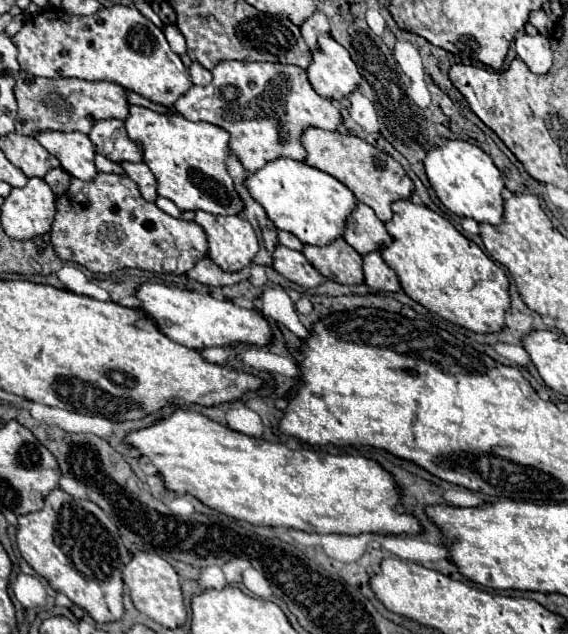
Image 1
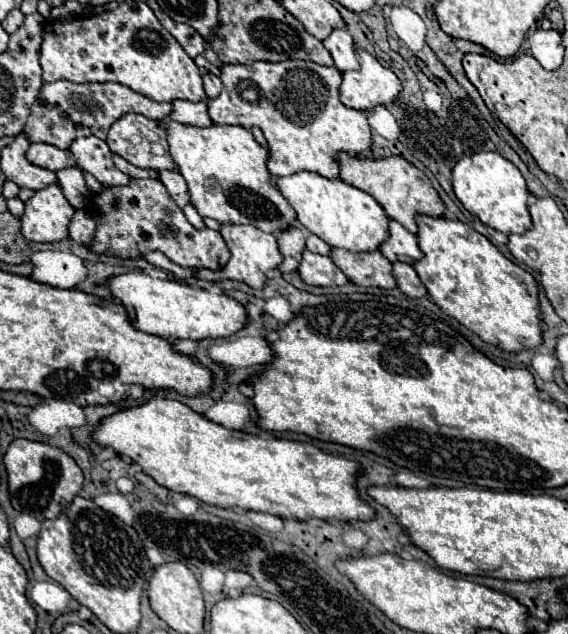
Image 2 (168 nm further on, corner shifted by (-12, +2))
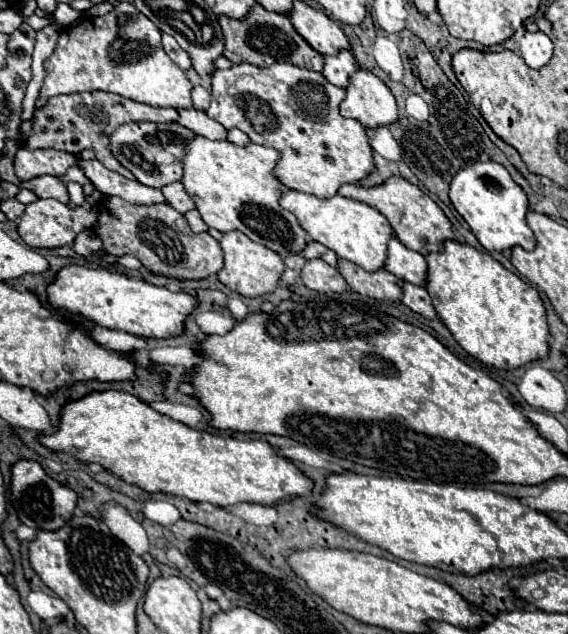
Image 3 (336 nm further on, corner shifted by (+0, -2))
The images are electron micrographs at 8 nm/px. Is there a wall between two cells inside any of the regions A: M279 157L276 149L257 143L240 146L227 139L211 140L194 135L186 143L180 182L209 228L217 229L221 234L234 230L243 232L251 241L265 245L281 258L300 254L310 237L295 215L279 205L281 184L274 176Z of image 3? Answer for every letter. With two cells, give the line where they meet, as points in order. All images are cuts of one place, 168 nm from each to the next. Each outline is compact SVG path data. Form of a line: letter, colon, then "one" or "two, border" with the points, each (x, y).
A: one

